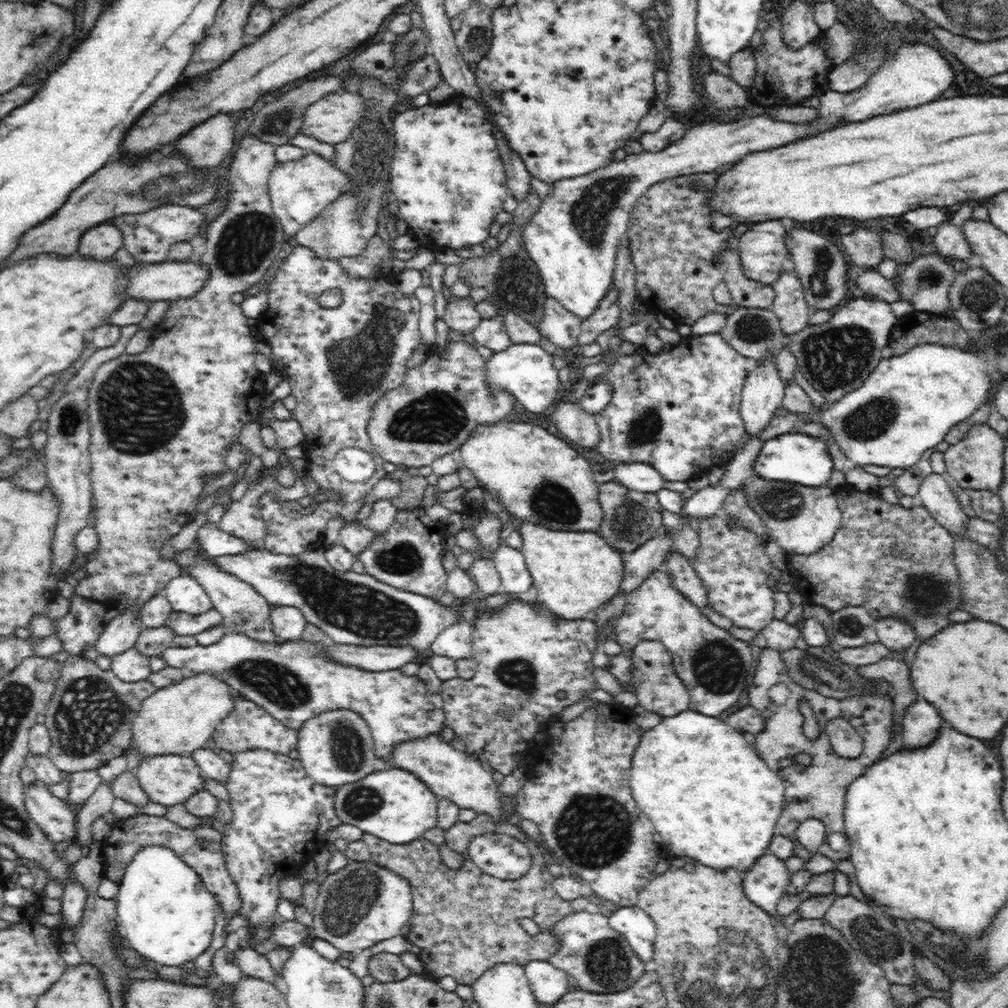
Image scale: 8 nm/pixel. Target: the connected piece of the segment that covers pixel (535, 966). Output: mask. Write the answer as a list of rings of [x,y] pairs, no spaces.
[[[549,960],[530,961],[523,967],[529,987],[539,1003],[553,1005],[569,992],[567,973],[556,968]]]

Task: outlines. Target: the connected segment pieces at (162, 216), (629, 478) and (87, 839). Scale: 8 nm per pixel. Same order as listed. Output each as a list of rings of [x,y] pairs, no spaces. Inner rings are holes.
[[[169,204],[141,213],[123,214],[109,222],[121,230],[122,248],[125,248],[136,262],[163,263],[168,261],[172,245],[190,243],[196,236],[200,236],[200,228],[204,226],[205,217],[204,213],[194,207]]]
[[[644,463],[613,464],[615,479],[638,492],[655,493],[665,488],[667,481],[653,466]]]
[[[103,781],[96,786],[92,796],[76,811],[75,841],[79,846],[90,846],[94,841],[92,823],[98,817],[110,812],[114,799],[111,782]]]

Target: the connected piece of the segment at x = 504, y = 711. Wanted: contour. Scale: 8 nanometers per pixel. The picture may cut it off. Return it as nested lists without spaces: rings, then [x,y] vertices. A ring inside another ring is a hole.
[[[512,595],[511,599],[508,606],[501,607],[499,611],[488,611],[486,614],[479,614],[472,623],[473,658],[476,661],[476,676],[468,680],[452,679],[444,681],[441,685],[440,692],[443,700],[446,726],[453,730],[454,737],[458,737],[458,741],[464,745],[466,751],[472,751],[472,753],[476,753],[480,759],[486,759],[499,777],[514,774],[514,770],[518,768],[518,758],[529,750],[528,747],[536,740],[536,734],[546,732],[553,721],[560,719],[564,708],[571,704],[576,704],[576,702],[582,700],[585,695],[589,695],[590,692],[599,688],[594,679],[593,670],[596,666],[592,662],[592,656],[595,652],[602,650],[600,645],[602,642],[612,640],[616,637],[615,630],[607,628],[607,623],[599,629],[594,621],[587,621],[585,619],[580,621],[568,621],[564,619],[562,622],[556,622],[556,619],[553,619],[553,614],[547,609],[540,611],[540,607],[533,607],[531,604],[522,602],[522,600],[519,600],[518,597],[514,595]],[[601,636],[604,637],[603,641],[599,640]],[[558,692],[565,694],[566,699],[557,698],[556,695]]]

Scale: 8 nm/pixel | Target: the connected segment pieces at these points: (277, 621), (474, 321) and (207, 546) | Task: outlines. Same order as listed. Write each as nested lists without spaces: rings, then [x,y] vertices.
[[[274,607],[271,610],[272,631],[282,641],[301,640],[307,620],[294,607]]]
[[[453,296],[445,306],[445,313],[442,318],[450,330],[464,337],[470,335],[471,330],[476,328],[482,319],[469,296],[464,299]]]
[[[209,522],[202,525],[197,530],[195,546],[205,550],[210,558],[220,558],[220,556],[232,556],[247,552],[247,544],[240,538],[235,538],[230,533],[220,530],[216,522]]]

